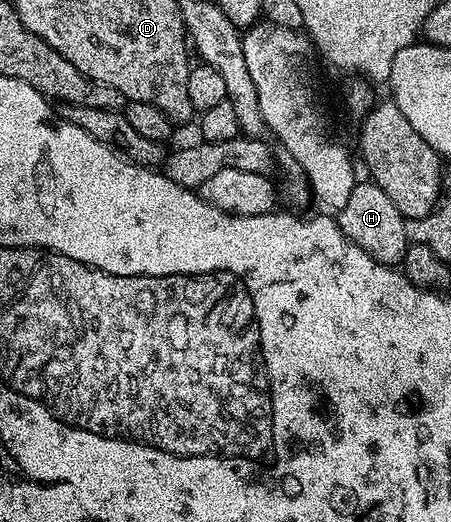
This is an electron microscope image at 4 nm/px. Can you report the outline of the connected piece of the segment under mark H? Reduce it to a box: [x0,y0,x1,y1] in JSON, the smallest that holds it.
[338,180,410,267]

